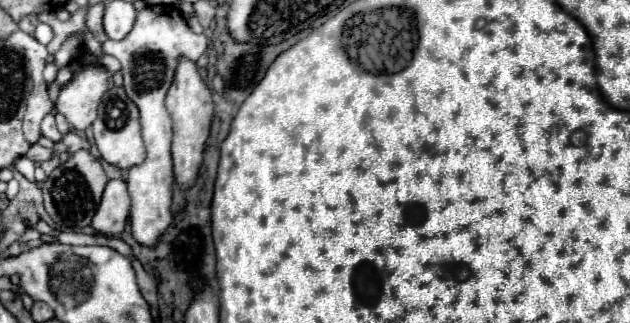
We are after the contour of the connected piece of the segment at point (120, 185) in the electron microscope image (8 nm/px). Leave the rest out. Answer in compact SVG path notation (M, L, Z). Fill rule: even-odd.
M110 180L106 184L102 202L92 218L92 228L106 236L120 236L130 216L130 196L124 180Z

